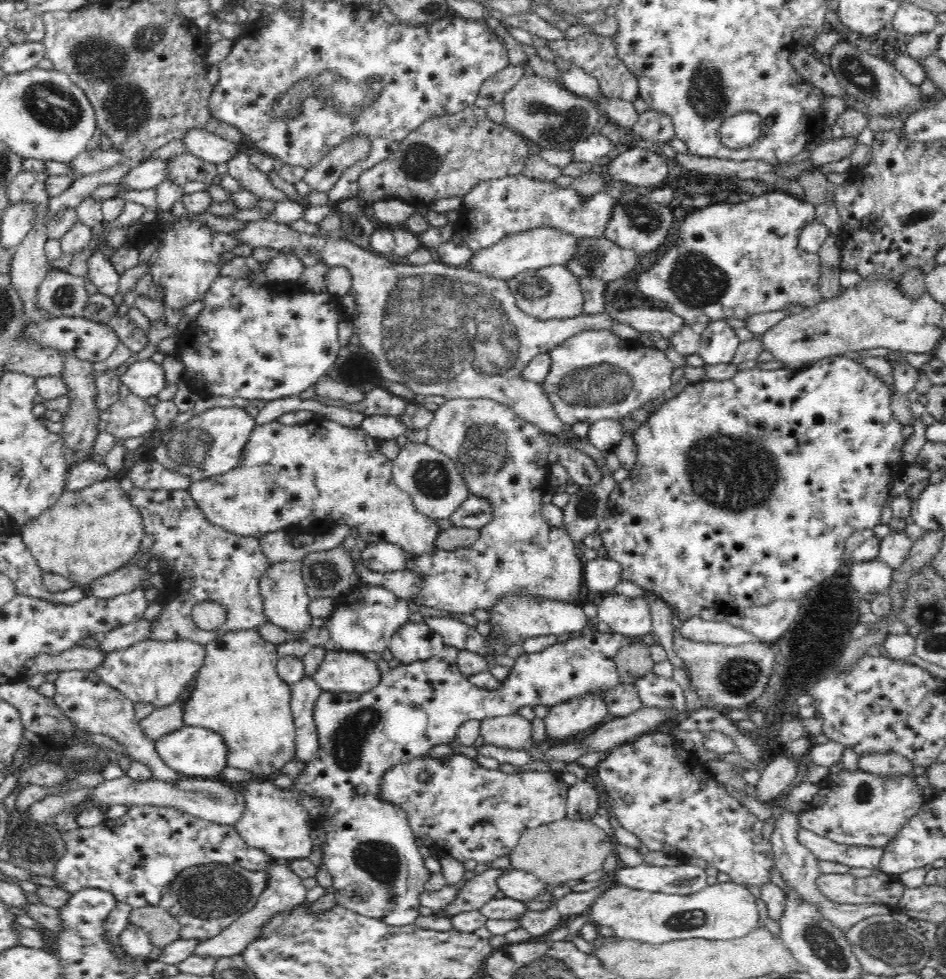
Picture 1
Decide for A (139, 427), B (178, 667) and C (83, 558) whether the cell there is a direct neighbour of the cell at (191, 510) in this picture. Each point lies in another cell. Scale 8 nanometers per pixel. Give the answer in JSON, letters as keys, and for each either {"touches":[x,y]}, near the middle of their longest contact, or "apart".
{"A":"apart","B":{"touches":[179,640]},"C":{"touches":[140,517]}}

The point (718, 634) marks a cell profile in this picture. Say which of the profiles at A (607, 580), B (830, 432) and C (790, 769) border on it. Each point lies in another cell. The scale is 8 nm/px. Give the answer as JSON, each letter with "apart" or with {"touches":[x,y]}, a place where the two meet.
{"A":"apart","B":{"touches":[691,618]},"C":"apart"}

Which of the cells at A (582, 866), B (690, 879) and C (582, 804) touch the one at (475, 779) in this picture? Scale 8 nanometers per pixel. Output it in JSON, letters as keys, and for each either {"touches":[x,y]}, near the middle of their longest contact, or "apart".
{"A":{"touches":[529,829]},"B":"apart","C":{"touches":[566,801]}}

